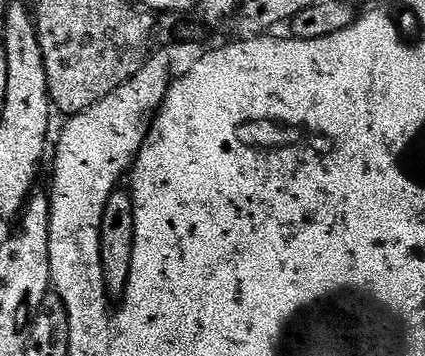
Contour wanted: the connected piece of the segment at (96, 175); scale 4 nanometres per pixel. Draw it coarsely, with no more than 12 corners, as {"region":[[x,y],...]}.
{"region":[[150,54],[64,120],[49,241],[101,241],[101,217],[169,91]]}

